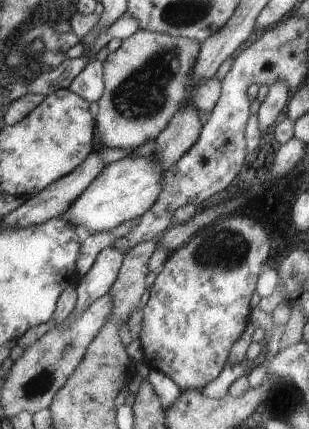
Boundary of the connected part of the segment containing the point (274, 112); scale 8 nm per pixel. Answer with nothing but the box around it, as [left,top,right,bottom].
[257,82,292,134]

